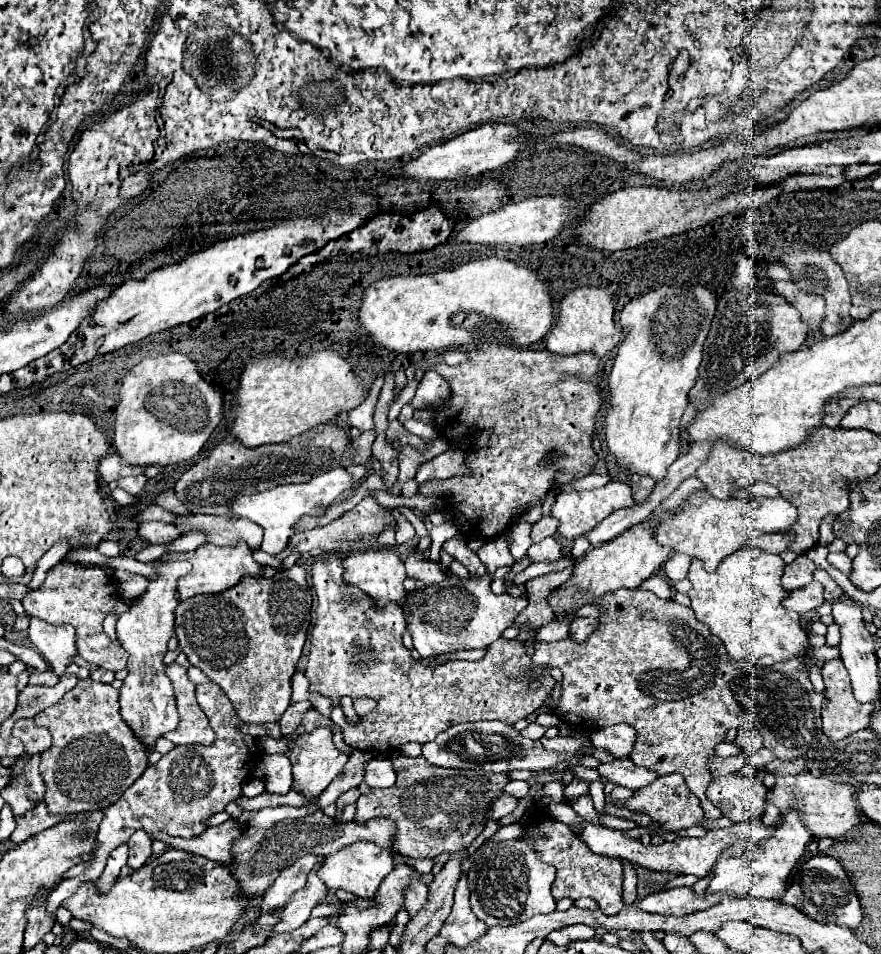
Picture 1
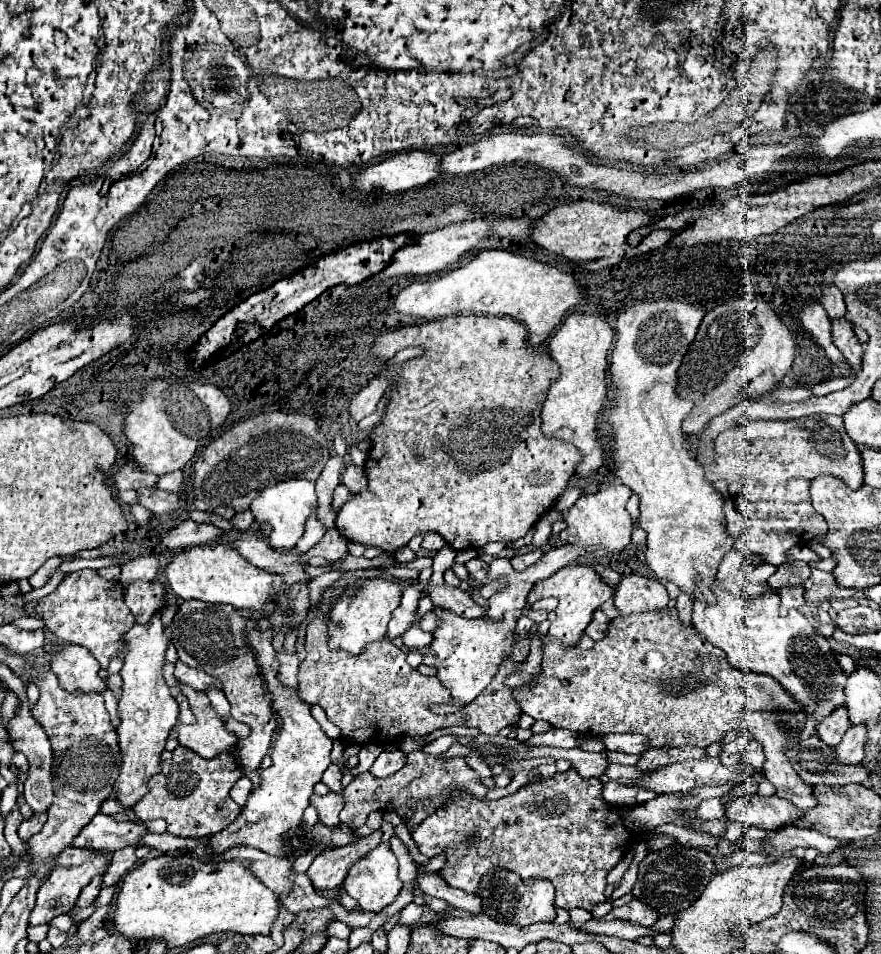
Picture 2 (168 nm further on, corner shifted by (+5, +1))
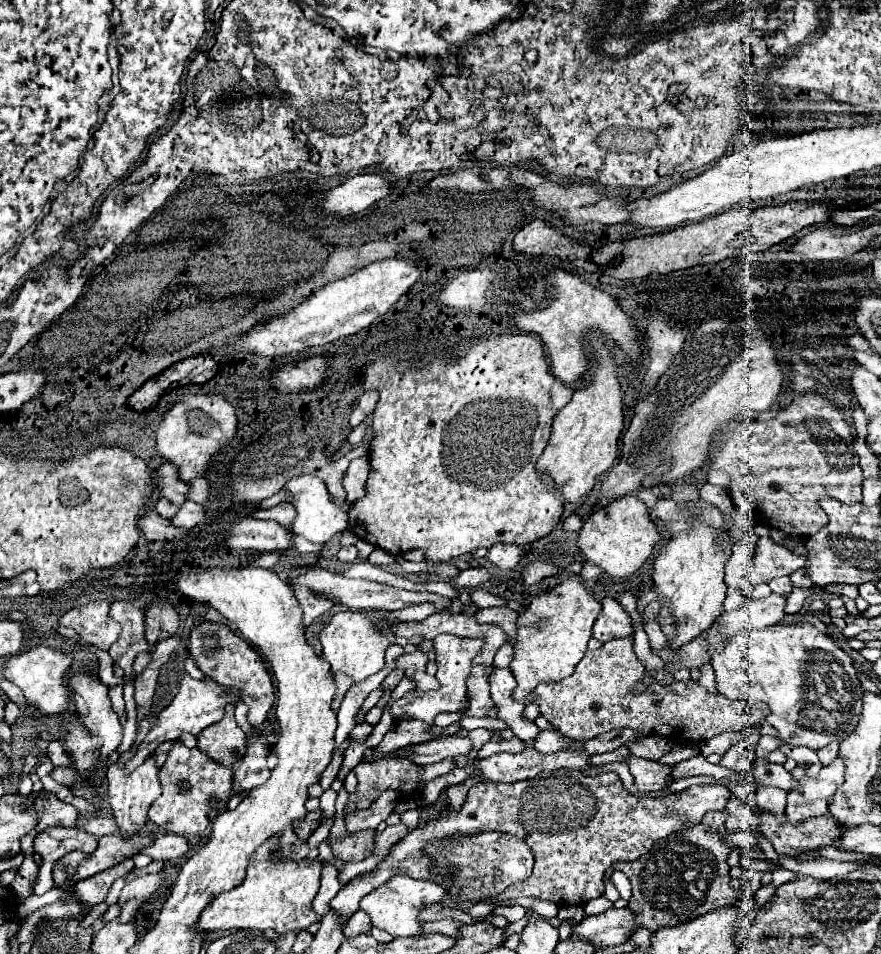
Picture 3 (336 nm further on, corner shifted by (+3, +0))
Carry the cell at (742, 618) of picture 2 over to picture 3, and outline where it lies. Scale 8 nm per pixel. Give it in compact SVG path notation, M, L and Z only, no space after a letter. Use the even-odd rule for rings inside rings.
M777 623L777 625L765 627L765 629L761 629L761 631L755 631L753 635L731 635L731 637L723 637L723 635L721 635L721 629L723 629L721 625L715 625L715 627L711 627L711 631L707 631L707 633L709 633L709 643L711 643L711 649L709 649L709 653L711 653L711 665L713 665L715 675L717 675L717 691L723 693L723 695L729 697L729 699L743 699L743 701L747 701L747 703L751 703L751 705L753 705L753 703L759 703L759 701L765 701L765 703L769 705L769 709L771 709L771 717L769 717L767 721L779 731L783 743L793 743L793 745L811 747L811 749L821 749L821 747L825 747L827 743L831 743L833 739L843 741L843 737L849 735L849 731L853 731L853 727L857 725L857 715L861 713L861 683L859 683L859 679L857 679L857 671L855 671L855 667L853 667L851 657L849 657L841 647L837 647L837 643L835 643L831 637L823 635L823 633L821 633L815 625L811 625L811 623L791 623L791 625L781 625L781 623ZM719 645L723 647L723 651L717 651Z

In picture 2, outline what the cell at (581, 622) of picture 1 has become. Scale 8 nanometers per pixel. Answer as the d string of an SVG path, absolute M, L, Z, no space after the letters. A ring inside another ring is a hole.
M595 610L593 620L591 620L591 624L587 626L585 634L589 634L593 640L603 640L609 624L611 624L611 618L609 618L603 610Z

